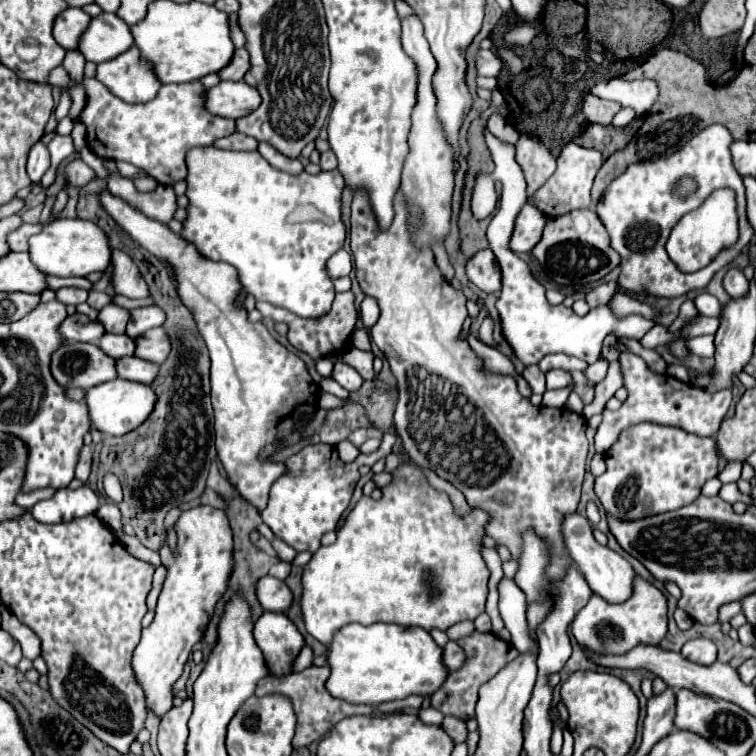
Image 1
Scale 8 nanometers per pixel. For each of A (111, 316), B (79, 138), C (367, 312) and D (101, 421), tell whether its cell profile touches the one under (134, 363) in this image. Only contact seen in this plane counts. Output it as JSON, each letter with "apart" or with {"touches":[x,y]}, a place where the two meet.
{"A":"apart","B":"apart","C":"apart","D":{"touches":[133,381]}}

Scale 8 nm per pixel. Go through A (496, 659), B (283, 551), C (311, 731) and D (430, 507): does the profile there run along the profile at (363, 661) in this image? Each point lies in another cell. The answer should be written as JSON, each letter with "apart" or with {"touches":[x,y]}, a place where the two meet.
{"A":{"touches":[440,685]},"B":"apart","C":{"touches":[339,698]},"D":{"touches":[376,623]}}

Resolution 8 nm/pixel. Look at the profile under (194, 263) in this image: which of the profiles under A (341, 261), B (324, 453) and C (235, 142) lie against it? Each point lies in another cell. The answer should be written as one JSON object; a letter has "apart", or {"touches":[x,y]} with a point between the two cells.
{"A":"apart","B":{"touches":[271,487]},"C":"apart"}

